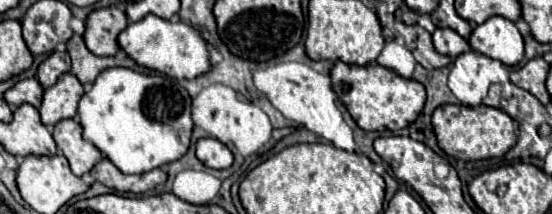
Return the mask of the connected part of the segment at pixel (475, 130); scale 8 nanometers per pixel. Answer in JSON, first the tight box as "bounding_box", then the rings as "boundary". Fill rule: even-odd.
{"bounding_box":[433,105,517,161],"boundary":[[[441,105],[433,113],[433,131],[439,147],[453,159],[477,161],[505,155],[517,141],[513,121],[501,109],[487,105],[467,107],[467,105]]]}

